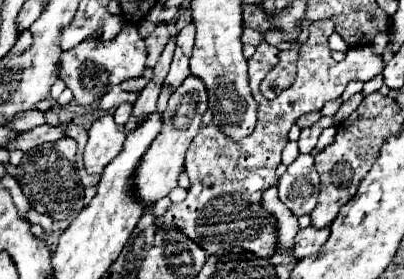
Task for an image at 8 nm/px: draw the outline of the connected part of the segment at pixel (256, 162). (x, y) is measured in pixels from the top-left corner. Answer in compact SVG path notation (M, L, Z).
M329 19L309 23L309 39L299 47L297 79L273 101L261 95L259 83L275 67L279 49L269 45L267 41L261 41L257 45L257 51L249 59L249 83L253 99L257 101L255 131L241 143L233 143L227 141L227 135L223 135L217 125L203 125L197 137L191 141L185 157L185 171L191 181L187 199L171 205L171 209L167 209L163 217L157 217L157 225L175 225L209 255L219 253L223 247L241 247L255 253L257 257L269 257L273 253L275 223L273 217L259 207L259 199L261 191L275 183L275 169L281 163L281 151L287 143L287 133L291 125L301 115L319 111L327 101L341 97L349 81L369 81L385 67L383 57L373 51L373 45L355 47L351 49L351 61L335 63L327 45L331 33L333 23Z

